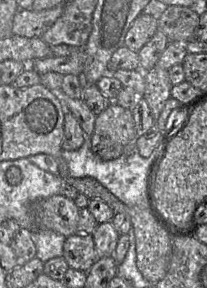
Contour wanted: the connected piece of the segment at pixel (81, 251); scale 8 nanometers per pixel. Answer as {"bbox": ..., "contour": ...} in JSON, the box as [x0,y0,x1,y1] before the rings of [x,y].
{"bbox":[62,233,98,272],"contour":[[[77,233],[67,237],[62,257],[69,268],[88,272],[98,259],[92,235]]]}

